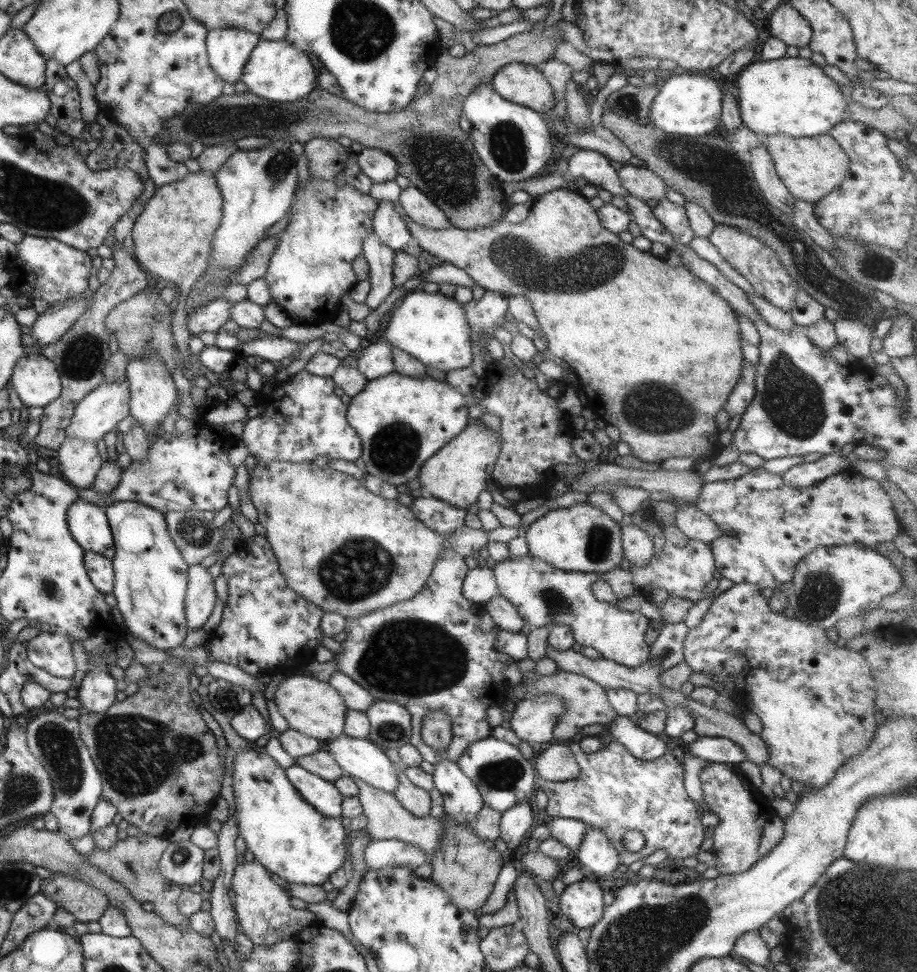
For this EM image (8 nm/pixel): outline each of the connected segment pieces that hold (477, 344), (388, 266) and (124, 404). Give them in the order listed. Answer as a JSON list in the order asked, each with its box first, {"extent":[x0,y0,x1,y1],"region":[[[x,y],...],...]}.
[{"extent":[461,291,508,378],"region":[[[485,291],[478,301],[470,300],[461,304],[465,319],[469,325],[469,347],[471,347],[471,364],[473,373],[482,378],[486,363],[481,358],[481,343],[493,337],[494,329],[506,327],[503,316],[507,311],[508,298],[497,291]]]},{"extent":[360,232,395,311],"region":[[[369,232],[365,237],[360,256],[368,264],[370,289],[364,305],[373,311],[394,288],[391,272],[395,252],[383,245],[375,232]]]},{"extent":[65,380,129,442],"region":[[[127,380],[123,382],[103,382],[99,384],[88,396],[81,399],[73,416],[69,419],[69,425],[65,427],[66,440],[85,440],[85,442],[96,442],[107,432],[114,430],[119,420],[123,420],[129,414]]]}]

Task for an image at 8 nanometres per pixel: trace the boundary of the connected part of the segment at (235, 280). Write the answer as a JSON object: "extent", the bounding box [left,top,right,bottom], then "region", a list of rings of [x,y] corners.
{"extent":[229,234,279,285],"region":[[[279,234],[265,237],[254,248],[246,253],[237,267],[233,267],[233,273],[229,275],[229,284],[248,285],[253,280],[262,278],[267,272],[270,257],[276,247]]]}

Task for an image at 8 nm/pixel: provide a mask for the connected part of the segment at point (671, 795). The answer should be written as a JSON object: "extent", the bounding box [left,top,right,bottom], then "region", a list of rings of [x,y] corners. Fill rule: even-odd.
{"extent":[535,742,703,867],"region":[[[568,742],[567,748],[571,750],[576,763],[578,764],[578,775],[571,780],[547,781],[542,780],[535,784],[535,789],[543,791],[547,797],[546,807],[542,814],[545,819],[550,818],[573,818],[583,824],[587,824],[591,829],[599,829],[613,848],[617,850],[617,858],[622,867],[628,866],[635,860],[642,860],[655,850],[665,850],[669,860],[677,860],[681,863],[685,858],[691,858],[697,853],[701,853],[699,846],[703,842],[703,827],[700,816],[697,815],[695,803],[687,796],[683,789],[683,765],[669,753],[663,753],[654,760],[642,761],[617,742],[609,742],[605,747],[593,753],[585,753],[579,749],[577,744]],[[627,830],[638,830],[644,838],[642,848],[637,852],[630,852],[621,844],[622,835]]]}

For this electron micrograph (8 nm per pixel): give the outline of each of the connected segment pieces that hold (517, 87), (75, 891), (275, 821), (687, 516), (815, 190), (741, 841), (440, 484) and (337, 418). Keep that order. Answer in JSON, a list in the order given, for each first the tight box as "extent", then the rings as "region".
[{"extent":[490,61,556,113],"region":[[[513,61],[502,66],[490,80],[493,91],[509,103],[547,113],[556,105],[553,89],[534,65]]]},{"extent":[40,873,108,922],"region":[[[52,873],[50,878],[41,880],[40,893],[72,914],[77,922],[98,921],[108,904],[107,897],[93,885],[67,874]]]},{"extent":[231,748,347,886],"region":[[[263,748],[236,753],[231,772],[237,832],[263,869],[288,883],[320,886],[341,867],[347,850],[341,818],[324,817],[307,804]]]},{"extent":[674,503,721,544],"region":[[[691,503],[677,506],[674,526],[679,528],[687,538],[705,544],[712,543],[721,534],[719,527]]]},{"extent":[764,133,849,203],"region":[[[780,133],[766,136],[764,143],[773,161],[776,176],[796,200],[813,203],[838,188],[849,169],[849,159],[831,136],[790,138]]]},{"extent":[698,762,775,875],"region":[[[710,762],[698,774],[702,790],[702,802],[709,812],[717,815],[717,825],[711,830],[713,843],[708,850],[715,856],[713,867],[719,875],[738,874],[749,869],[759,860],[757,845],[762,835],[762,825],[775,814],[769,801],[758,788],[749,784],[736,766],[721,762]]]},{"extent":[419,424,500,510],"region":[[[483,424],[465,426],[460,434],[451,438],[448,444],[441,446],[423,462],[419,471],[420,488],[449,506],[466,510],[477,500],[481,490],[489,488],[485,466],[492,464],[499,456],[500,449],[497,434]]]},{"extent":[240,369,361,463],"region":[[[305,369],[299,370],[283,383],[266,382],[263,390],[255,396],[255,405],[263,406],[258,416],[244,421],[240,441],[247,447],[248,454],[254,456],[257,463],[265,461],[289,461],[295,463],[311,463],[316,456],[329,459],[341,459],[354,462],[361,454],[361,443],[355,430],[346,421],[346,404],[333,393],[334,382],[331,377],[315,376]]]}]

